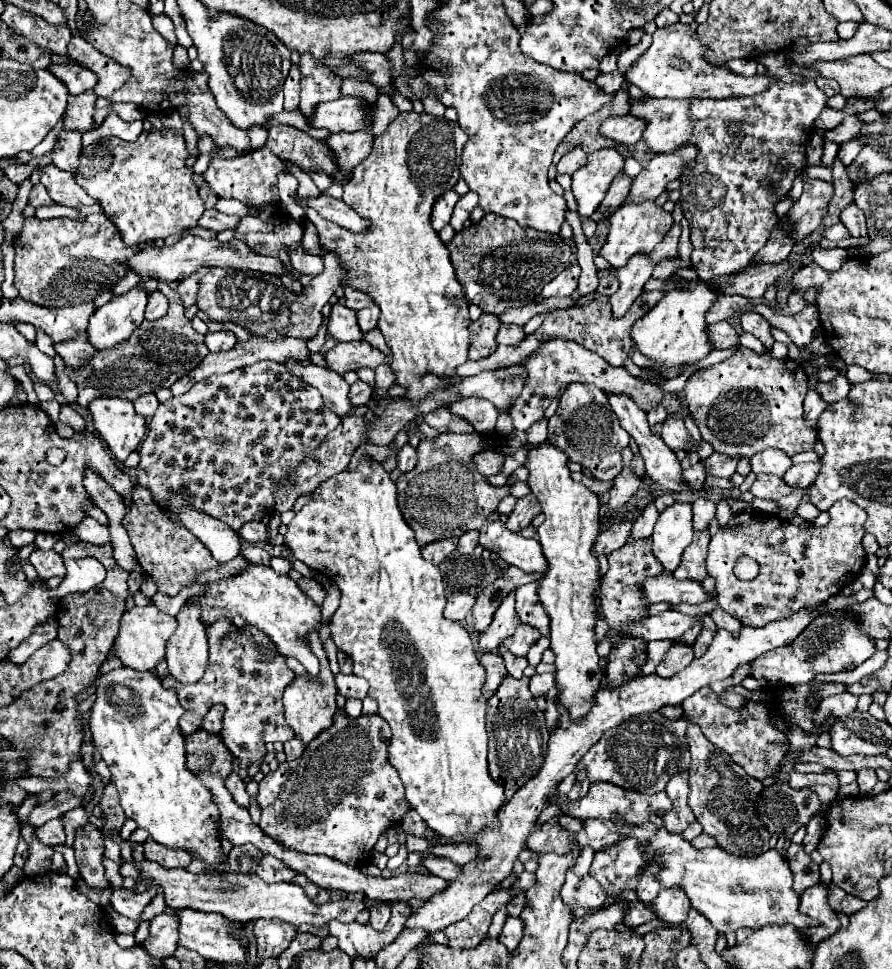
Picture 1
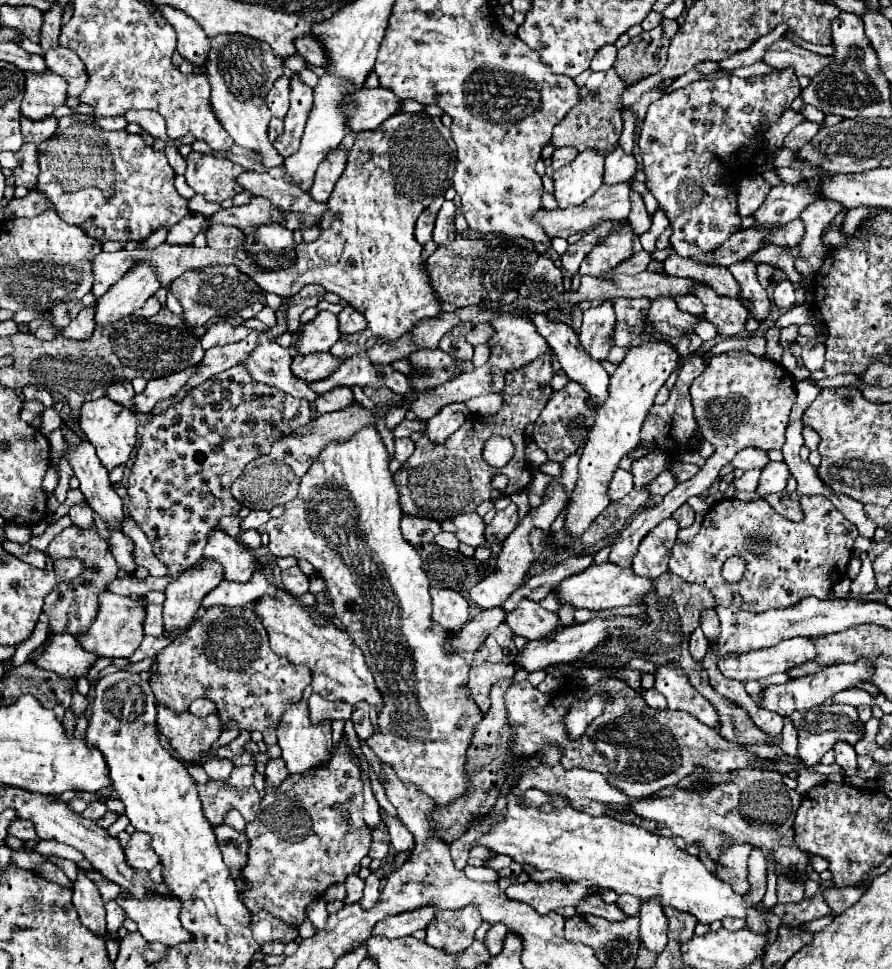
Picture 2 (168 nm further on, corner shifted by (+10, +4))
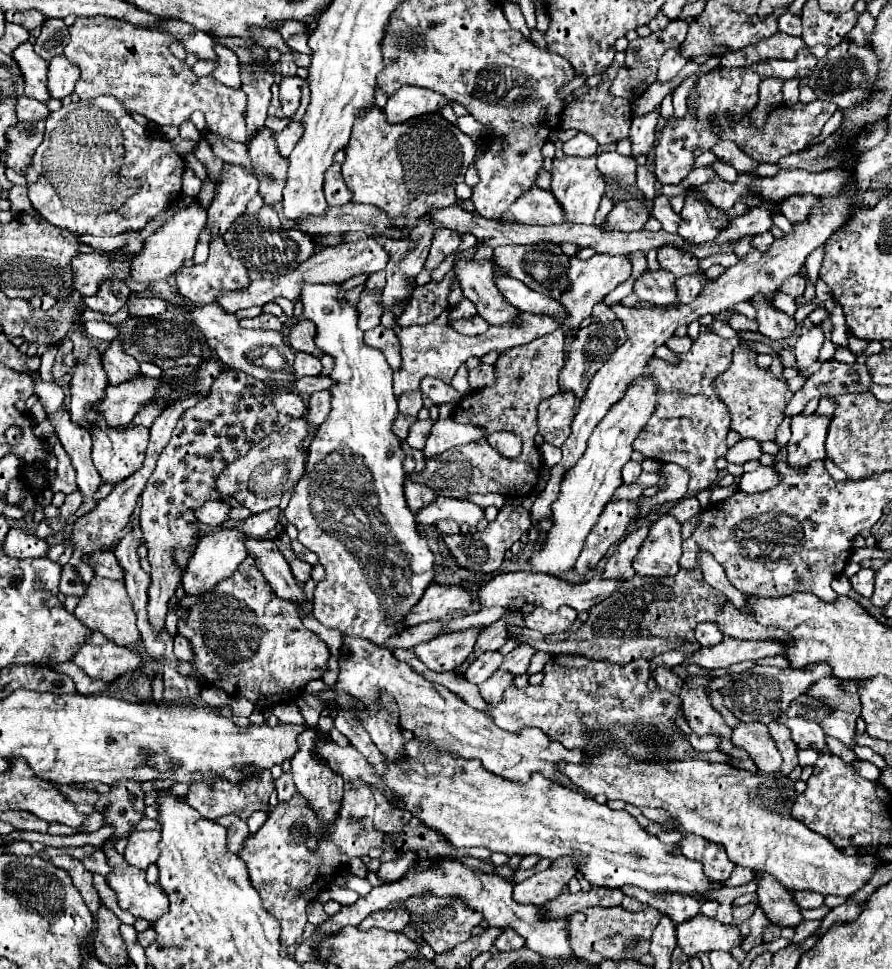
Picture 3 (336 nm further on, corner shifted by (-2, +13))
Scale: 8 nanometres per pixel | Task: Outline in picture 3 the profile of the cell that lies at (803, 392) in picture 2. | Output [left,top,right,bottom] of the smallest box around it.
[775,417,791,449]

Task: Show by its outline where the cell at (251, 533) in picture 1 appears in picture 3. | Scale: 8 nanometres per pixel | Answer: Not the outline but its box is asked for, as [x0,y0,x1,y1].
[195,501,229,527]

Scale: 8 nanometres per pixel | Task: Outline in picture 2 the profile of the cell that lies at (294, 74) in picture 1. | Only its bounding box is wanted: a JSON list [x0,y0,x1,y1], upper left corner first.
[267,76,289,118]

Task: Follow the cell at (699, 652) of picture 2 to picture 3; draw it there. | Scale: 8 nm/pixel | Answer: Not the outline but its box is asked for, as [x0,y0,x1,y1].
[695,623,723,645]

